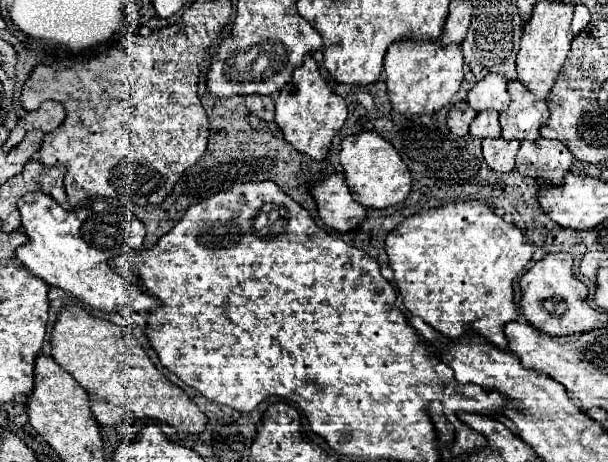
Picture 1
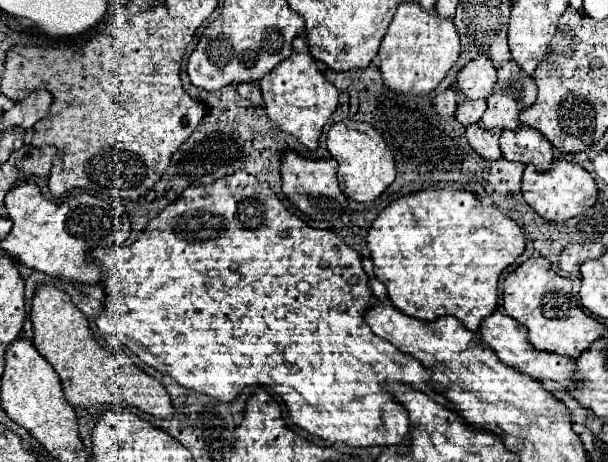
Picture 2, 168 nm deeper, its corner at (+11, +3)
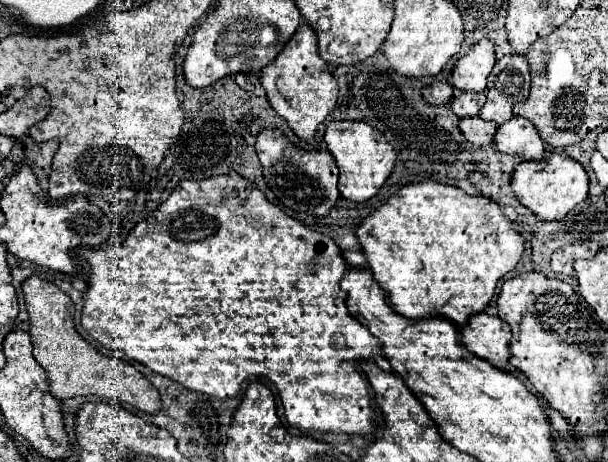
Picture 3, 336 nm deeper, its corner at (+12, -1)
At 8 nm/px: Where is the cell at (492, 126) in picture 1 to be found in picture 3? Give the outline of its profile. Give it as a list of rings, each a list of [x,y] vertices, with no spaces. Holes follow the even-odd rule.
[[[460,93],[452,99],[452,111],[464,119],[464,117],[476,117],[480,113],[480,109],[486,103],[486,95],[484,93]]]

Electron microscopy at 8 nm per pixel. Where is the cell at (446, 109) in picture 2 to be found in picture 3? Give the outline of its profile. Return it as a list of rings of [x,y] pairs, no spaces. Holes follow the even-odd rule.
[[[438,81],[432,85],[426,85],[422,89],[422,97],[430,103],[430,105],[448,105],[452,99],[452,85],[446,81]]]

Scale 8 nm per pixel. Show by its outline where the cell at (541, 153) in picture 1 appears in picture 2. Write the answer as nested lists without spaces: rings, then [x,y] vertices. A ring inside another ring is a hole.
[[[521,125],[517,131],[503,129],[499,137],[499,147],[505,159],[525,165],[531,163],[539,171],[549,169],[553,161],[553,145],[535,127],[529,125]]]

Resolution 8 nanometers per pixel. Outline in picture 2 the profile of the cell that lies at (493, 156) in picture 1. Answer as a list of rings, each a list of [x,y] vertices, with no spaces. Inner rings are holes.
[[[481,123],[469,125],[465,129],[465,137],[469,141],[469,145],[483,157],[483,159],[499,159],[501,157],[501,149],[499,149],[499,135],[501,129],[485,129],[481,127]]]

